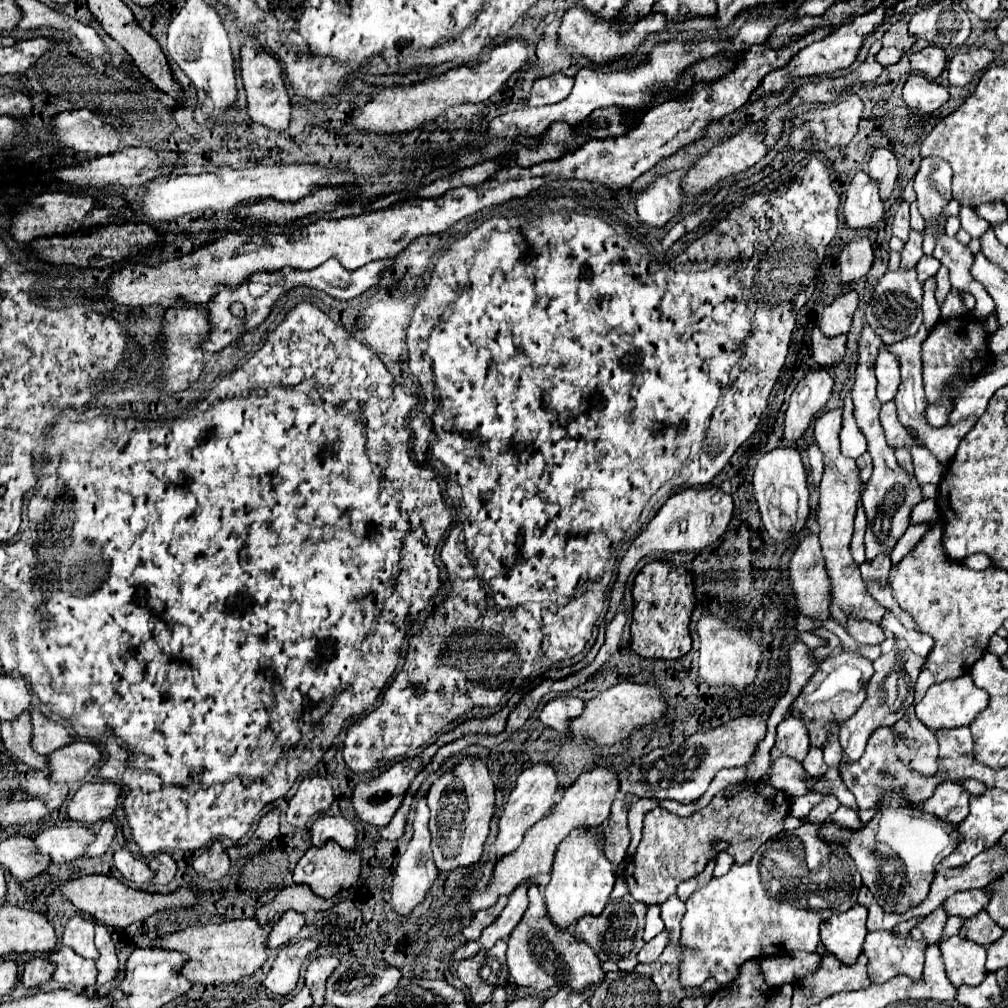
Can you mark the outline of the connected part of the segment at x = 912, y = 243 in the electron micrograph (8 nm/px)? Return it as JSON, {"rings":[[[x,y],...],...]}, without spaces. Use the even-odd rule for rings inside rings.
{"rings":[[[913,230],[911,236],[909,236],[909,244],[905,244],[905,248],[901,252],[901,268],[915,268],[921,254],[923,254],[923,250],[921,250],[921,234]]]}

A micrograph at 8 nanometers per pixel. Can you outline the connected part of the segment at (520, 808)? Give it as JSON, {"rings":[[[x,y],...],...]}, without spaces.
{"rings":[[[535,764],[535,766],[527,768],[525,772],[521,772],[521,776],[517,778],[517,786],[509,794],[509,800],[503,806],[503,814],[499,816],[499,834],[493,842],[493,854],[495,854],[493,862],[501,860],[505,854],[513,852],[521,844],[527,828],[531,828],[545,814],[549,814],[549,810],[555,804],[553,802],[555,792],[557,792],[557,774],[549,764]]]}

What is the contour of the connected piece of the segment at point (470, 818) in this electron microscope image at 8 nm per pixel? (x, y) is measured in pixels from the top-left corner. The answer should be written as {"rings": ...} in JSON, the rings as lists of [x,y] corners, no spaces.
{"rings":[[[461,758],[459,764],[443,774],[429,790],[427,804],[431,810],[429,830],[433,836],[433,858],[441,872],[477,864],[483,844],[489,836],[489,822],[495,806],[495,786],[487,766],[479,758]]]}

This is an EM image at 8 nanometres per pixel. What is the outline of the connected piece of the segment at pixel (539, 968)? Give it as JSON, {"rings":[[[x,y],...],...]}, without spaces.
{"rings":[[[543,886],[529,888],[529,908],[509,936],[507,964],[515,984],[527,986],[535,992],[549,992],[553,988],[569,986],[573,994],[581,994],[605,980],[605,972],[593,948],[589,948],[585,942],[581,944],[571,928],[559,930],[549,920],[543,902]]]}

